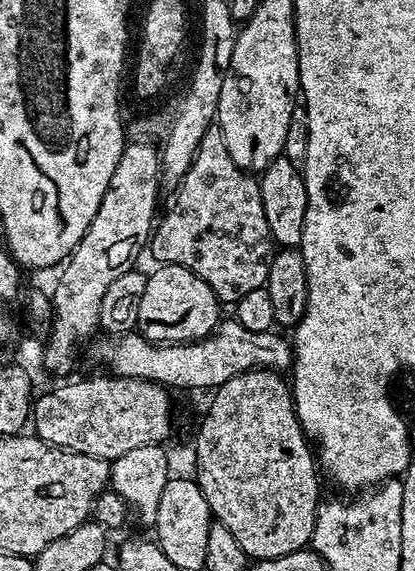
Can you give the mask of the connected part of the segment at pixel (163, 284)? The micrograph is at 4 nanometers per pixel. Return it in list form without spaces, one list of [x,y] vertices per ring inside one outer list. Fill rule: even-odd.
[[[163,264],[154,269],[154,272],[150,271],[147,275],[147,290],[143,290],[143,299],[139,301],[136,331],[155,344],[188,344],[190,340],[199,340],[202,336],[211,335],[223,316],[222,305],[211,286],[207,286],[203,278],[178,264]]]

